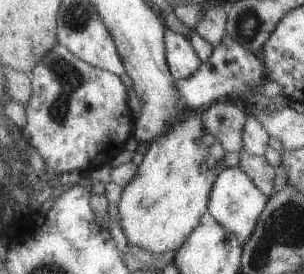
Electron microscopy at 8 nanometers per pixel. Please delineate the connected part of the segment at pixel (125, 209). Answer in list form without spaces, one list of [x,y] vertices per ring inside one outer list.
[[[197,110],[158,136],[139,166],[138,175],[124,188],[119,201],[117,218],[129,244],[158,255],[168,250],[180,251],[210,212],[214,186],[220,173],[227,169],[222,164],[226,152],[222,142],[206,131],[204,118]]]

